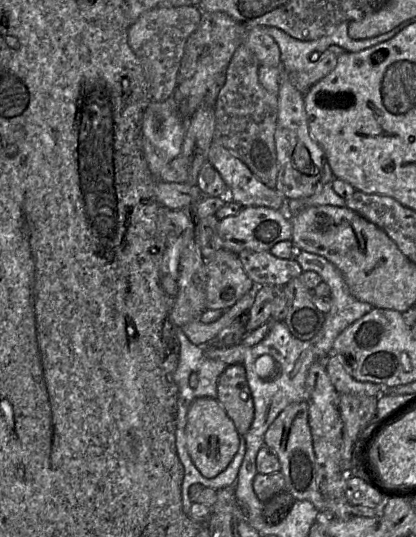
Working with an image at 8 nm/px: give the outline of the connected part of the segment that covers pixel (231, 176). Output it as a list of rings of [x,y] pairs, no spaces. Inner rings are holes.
[[[213,141],[208,161],[217,169],[228,187],[228,199],[246,206],[284,210],[287,199],[275,188],[262,183],[237,156]]]

